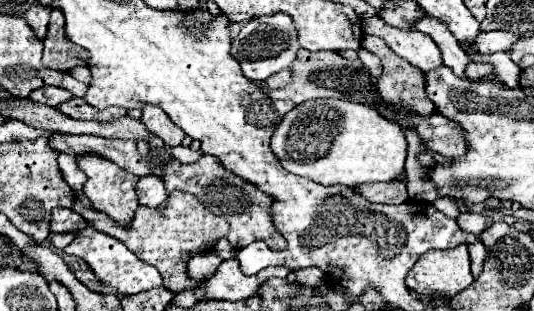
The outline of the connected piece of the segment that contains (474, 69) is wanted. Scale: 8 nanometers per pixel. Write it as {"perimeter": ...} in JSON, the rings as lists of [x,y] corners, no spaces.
{"perimeter":[[[470,62],[468,68],[466,68],[466,74],[468,74],[470,80],[480,80],[480,78],[488,76],[490,70],[492,70],[490,64],[476,64],[476,62]]]}

